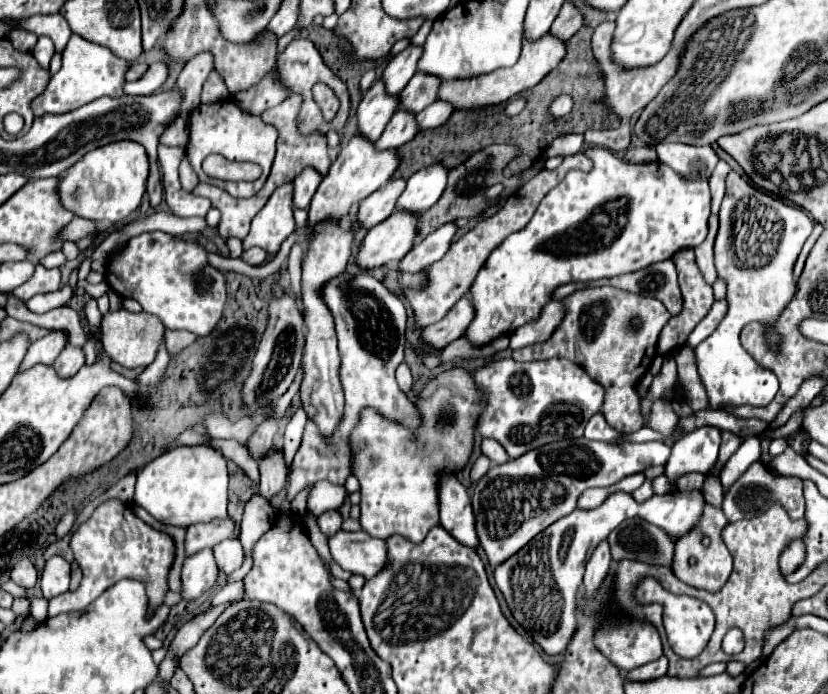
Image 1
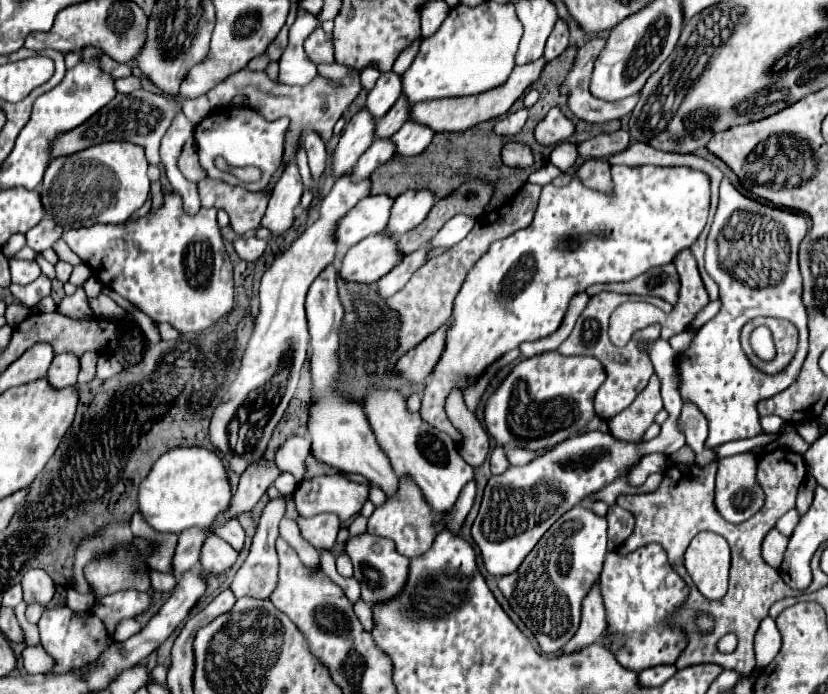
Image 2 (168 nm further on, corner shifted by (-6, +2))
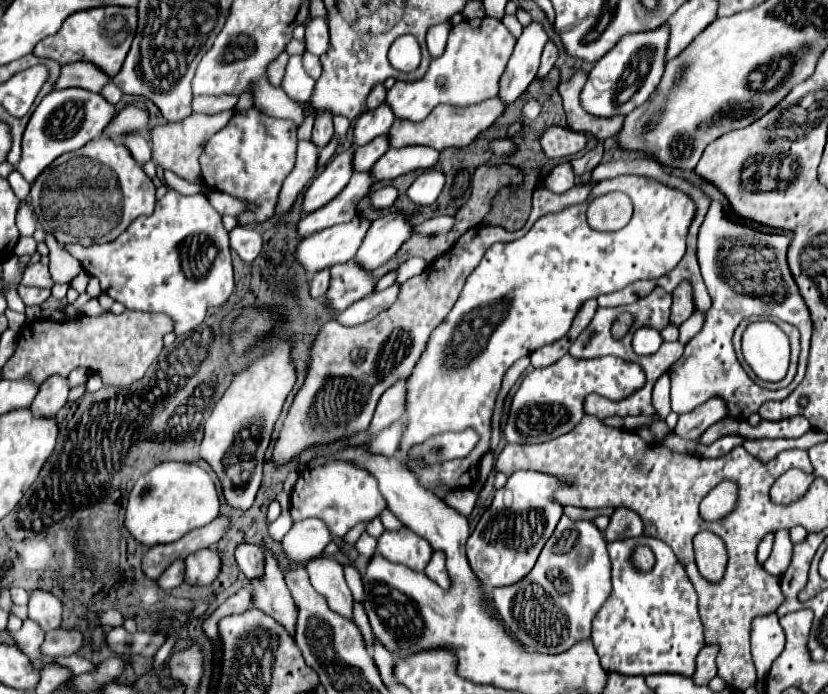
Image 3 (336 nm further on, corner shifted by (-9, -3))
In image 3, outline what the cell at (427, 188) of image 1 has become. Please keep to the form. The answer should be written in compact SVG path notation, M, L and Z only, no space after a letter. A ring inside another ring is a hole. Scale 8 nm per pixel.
M391 212L375 222L371 222L371 228L367 230L357 254L355 262L367 270L373 272L375 268L383 266L391 256L395 256L401 248L401 244L411 236L413 226L407 222L405 214Z

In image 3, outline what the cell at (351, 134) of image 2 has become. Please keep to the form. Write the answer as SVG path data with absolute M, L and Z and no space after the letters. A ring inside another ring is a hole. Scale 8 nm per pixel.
M353 148L335 156L331 164L311 182L311 186L307 188L303 196L303 204L301 204L301 210L305 214L319 210L347 186L351 178L351 152Z

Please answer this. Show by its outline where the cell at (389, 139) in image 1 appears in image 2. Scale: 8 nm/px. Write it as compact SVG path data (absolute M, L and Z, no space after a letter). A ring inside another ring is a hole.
M380 137L372 143L372 147L358 159L358 165L352 171L352 177L356 181L366 179L372 175L376 167L386 163L396 153L396 143L392 143L392 137Z

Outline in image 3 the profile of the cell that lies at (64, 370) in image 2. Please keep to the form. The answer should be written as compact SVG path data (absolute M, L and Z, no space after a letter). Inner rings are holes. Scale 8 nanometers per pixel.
M53 376L51 380L45 380L41 384L41 388L39 388L33 404L31 404L31 414L35 418L39 418L39 416L55 418L55 414L65 406L67 394L69 394L67 378Z

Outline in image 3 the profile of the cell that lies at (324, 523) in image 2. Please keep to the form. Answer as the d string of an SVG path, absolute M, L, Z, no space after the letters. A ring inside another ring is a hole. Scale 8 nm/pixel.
M303 520L293 524L293 528L281 540L281 548L285 558L291 564L305 564L317 556L321 556L323 548L331 542L331 532L323 526L323 520Z

